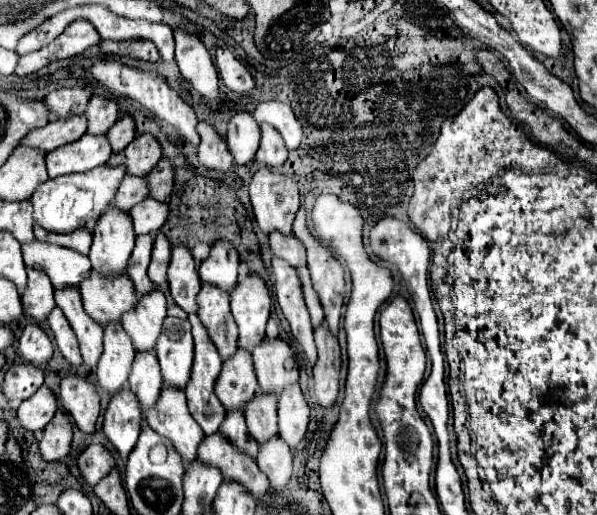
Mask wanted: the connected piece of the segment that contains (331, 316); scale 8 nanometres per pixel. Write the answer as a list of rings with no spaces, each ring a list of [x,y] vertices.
[[[305,210],[297,212],[297,218],[293,222],[293,234],[303,242],[307,250],[307,268],[311,272],[313,290],[317,292],[321,300],[325,320],[329,324],[329,332],[337,336],[339,334],[339,314],[343,306],[343,290],[345,290],[343,268],[327,252],[327,248],[309,234],[305,226]]]

